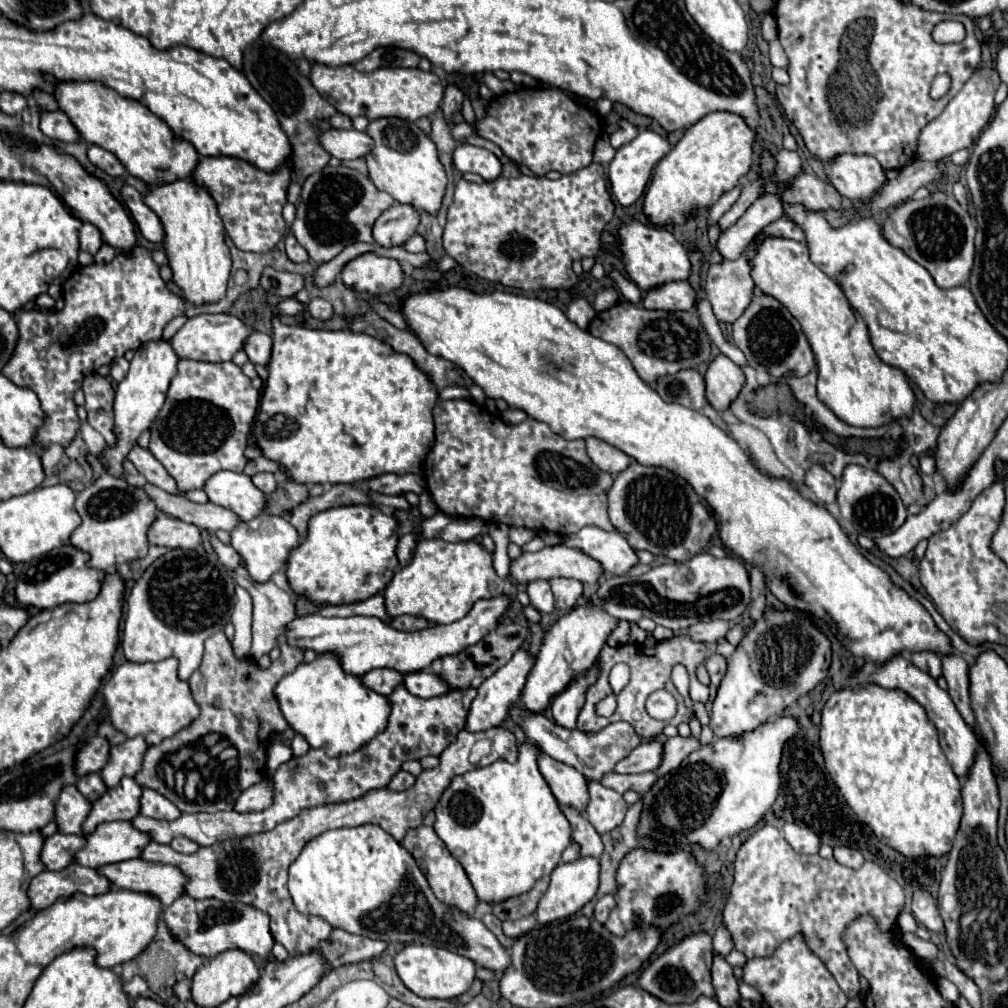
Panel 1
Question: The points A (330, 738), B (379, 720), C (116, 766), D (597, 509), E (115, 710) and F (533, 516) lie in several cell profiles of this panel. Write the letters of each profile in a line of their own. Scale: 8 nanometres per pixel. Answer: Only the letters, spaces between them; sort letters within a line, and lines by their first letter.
A B
C
D F
E

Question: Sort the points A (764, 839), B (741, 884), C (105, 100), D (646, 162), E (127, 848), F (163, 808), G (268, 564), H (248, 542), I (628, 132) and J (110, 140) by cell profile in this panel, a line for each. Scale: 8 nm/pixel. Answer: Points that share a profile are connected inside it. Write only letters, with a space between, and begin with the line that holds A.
A B
C J
D
E
F
G H
I

